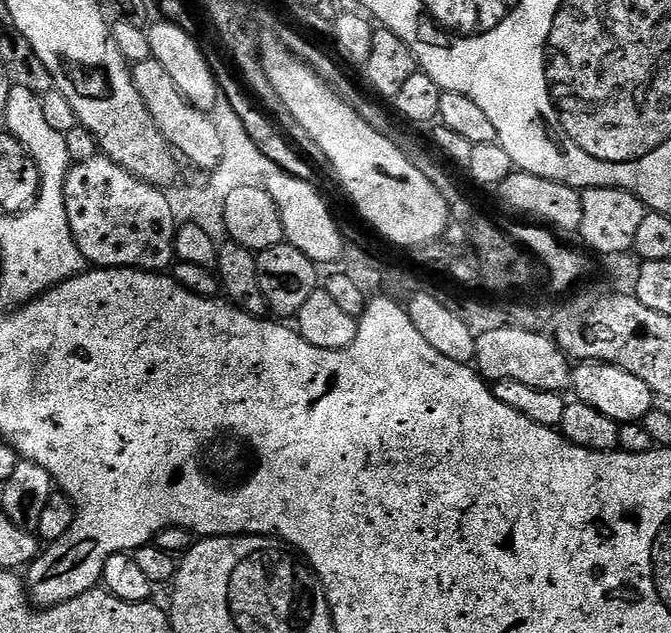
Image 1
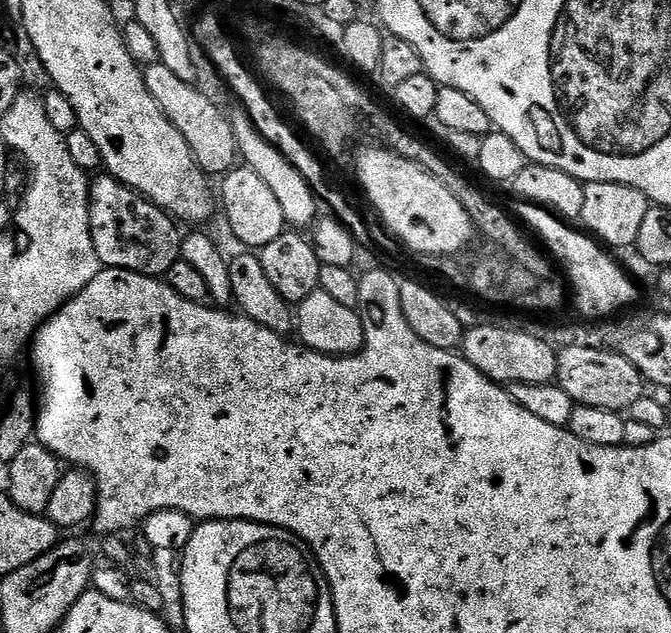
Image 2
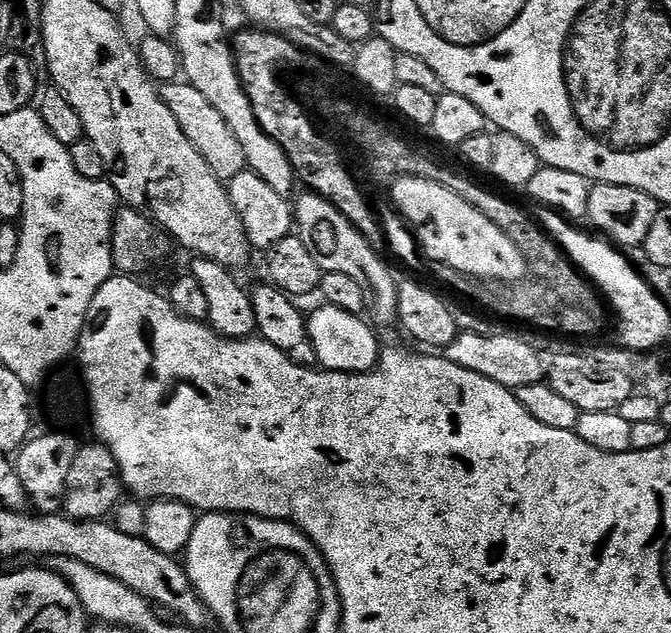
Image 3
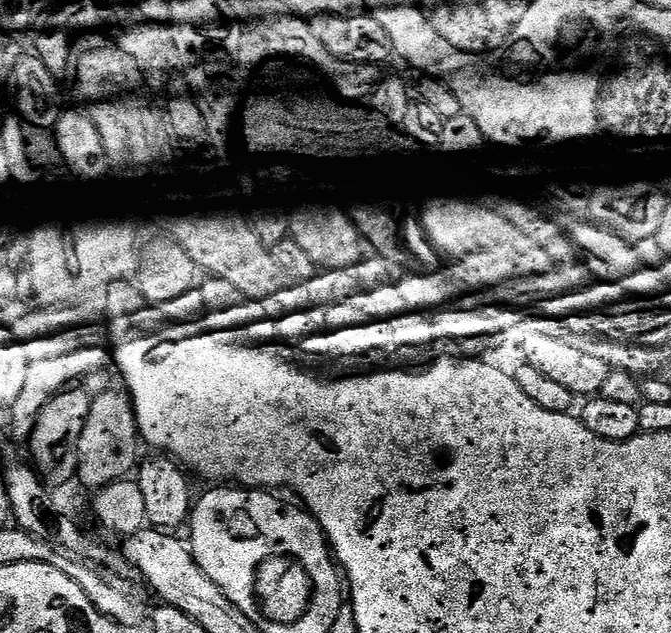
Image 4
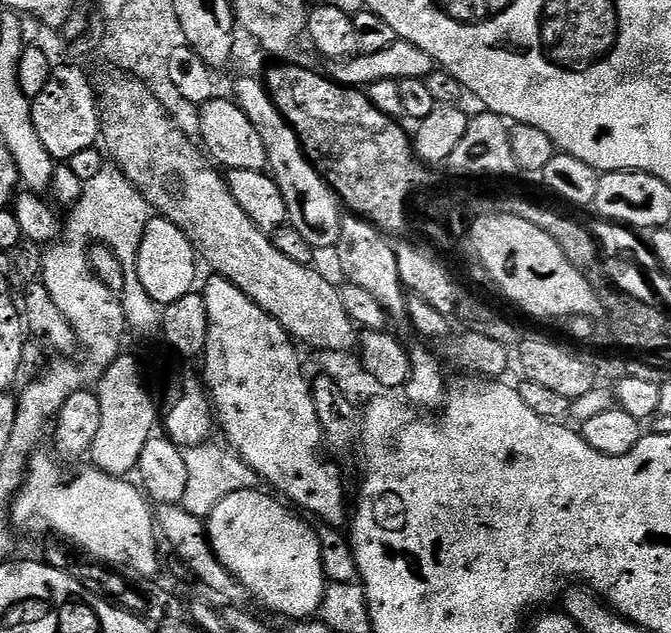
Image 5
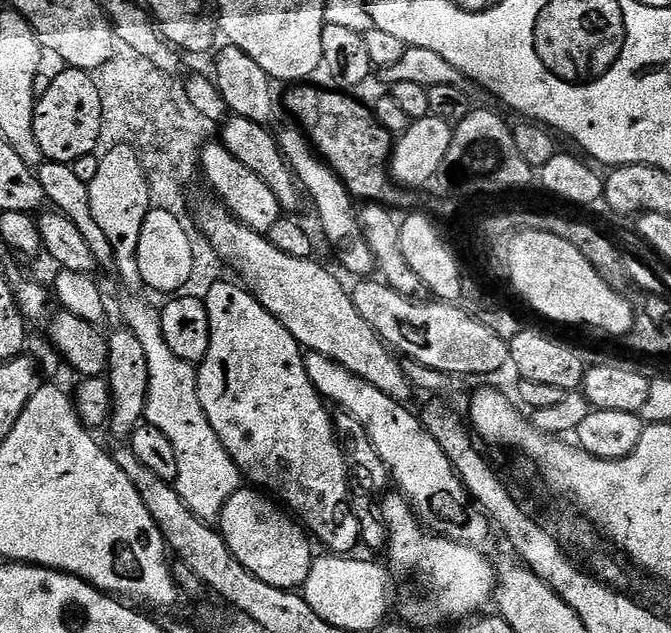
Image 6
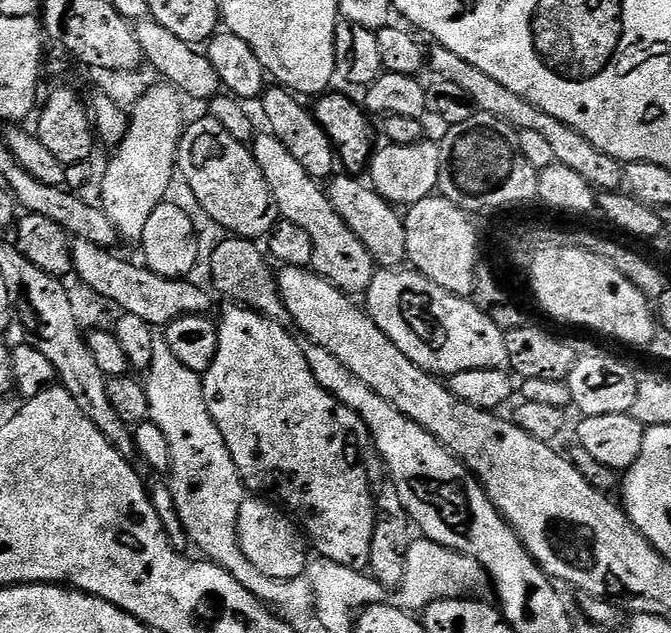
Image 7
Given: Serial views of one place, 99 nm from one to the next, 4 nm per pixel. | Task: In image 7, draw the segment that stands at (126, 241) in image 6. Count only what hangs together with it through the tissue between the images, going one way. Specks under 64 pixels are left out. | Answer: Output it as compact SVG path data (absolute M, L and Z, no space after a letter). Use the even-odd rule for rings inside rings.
M157 84L149 87L139 101L132 107L129 115L129 126L126 135L117 145L116 154L109 162L102 178L100 207L110 222L114 223L117 235L124 239L139 243L142 239L146 223L161 202L165 201L169 186L176 176L176 155L179 152L180 139L183 136L184 117L183 101L178 92L169 85Z

